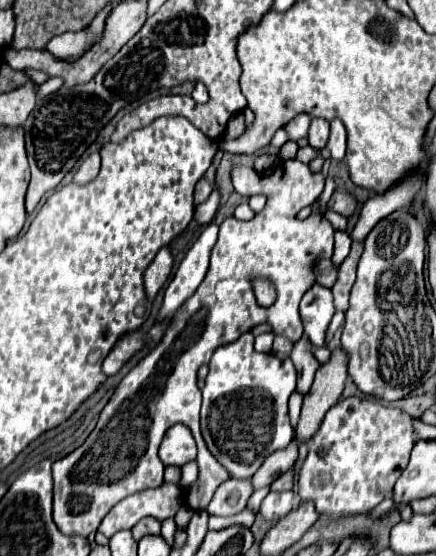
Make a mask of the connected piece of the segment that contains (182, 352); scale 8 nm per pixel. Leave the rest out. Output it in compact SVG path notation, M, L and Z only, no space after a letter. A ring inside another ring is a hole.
M289 159L289 161L279 161L269 173L257 173L253 167L233 167L231 179L234 190L244 197L257 194L267 195L267 205L251 221L225 219L221 223L219 239L211 251L209 271L203 283L199 285L199 289L173 315L163 341L157 347L153 347L149 355L121 381L113 397L101 411L99 423L95 431L87 437L87 441L79 449L75 449L71 455L53 463L53 483L55 483L53 521L63 535L89 537L101 525L99 531L105 537L113 537L117 531L133 529L143 517L155 517L157 521L175 517L175 513L181 507L181 489L177 489L177 485L163 485L163 463L157 457L157 449L159 449L159 443L165 431L175 423L187 425L197 444L196 462L199 467L199 477L189 489L183 491L183 499L189 509L203 511L209 505L217 487L223 481L231 479L231 475L211 455L201 434L201 391L197 387L197 369L203 363L209 363L217 347L239 339L243 333L251 331L255 325L261 325L261 323L269 323L277 335L283 335L291 341L297 341L303 335L303 323L299 317L299 301L303 293L307 293L311 285L315 283L317 261L323 257L329 259L333 255L333 233L335 231L329 221L320 223L320 220L316 220L316 212L312 212L307 219L300 220L297 219L297 211L301 211L303 207L311 207L315 199L323 193L323 175L313 173L309 165L297 159ZM253 275L271 279L277 287L277 301L267 309L259 307L253 299L253 289L251 289Z

